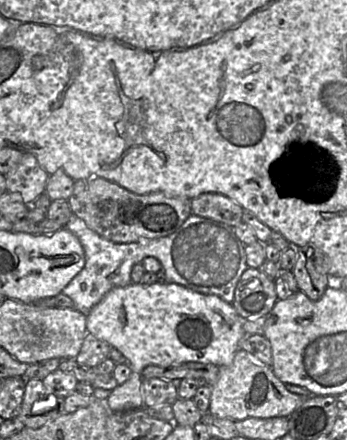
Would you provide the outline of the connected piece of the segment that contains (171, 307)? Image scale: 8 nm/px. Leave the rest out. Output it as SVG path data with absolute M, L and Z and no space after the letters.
M157 281L151 284L141 284L131 282L129 285L124 287L112 288L102 298L102 300L91 309L89 314L86 316L86 329L87 333L91 333L97 339L106 342L112 348L120 351L132 372L141 374L143 369L149 365L169 367L184 362L212 363L218 367L230 365L234 359L236 351L239 348L239 341L245 335L243 320L244 319L234 309L232 303L222 300L217 295L203 294L177 283Z

